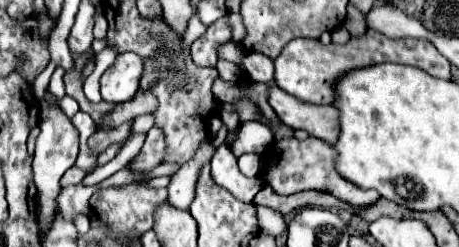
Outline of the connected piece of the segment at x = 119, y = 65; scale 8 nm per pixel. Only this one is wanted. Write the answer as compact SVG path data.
M121 53L101 77L101 95L111 103L125 103L139 91L143 59L137 53Z

